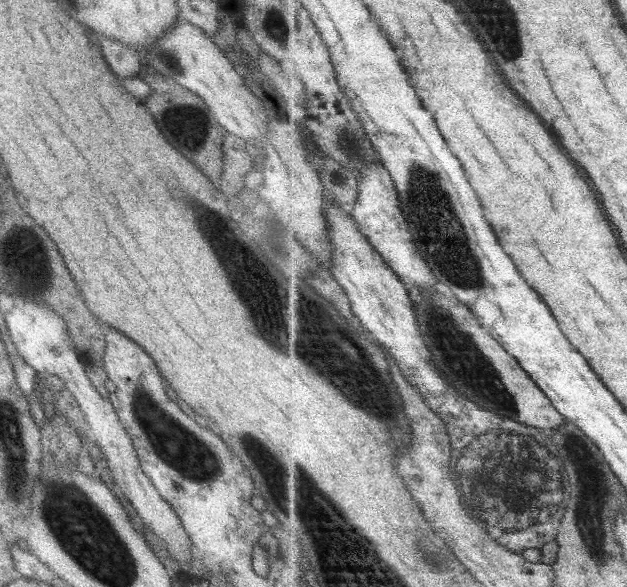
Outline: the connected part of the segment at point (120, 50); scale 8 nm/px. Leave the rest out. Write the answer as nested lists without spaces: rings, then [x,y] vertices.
[[[101,38],[101,50],[103,56],[113,70],[117,78],[129,78],[142,75],[145,68],[139,55],[128,46],[120,42],[113,42],[107,38]]]

